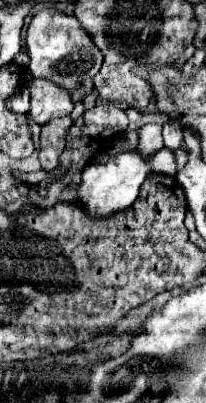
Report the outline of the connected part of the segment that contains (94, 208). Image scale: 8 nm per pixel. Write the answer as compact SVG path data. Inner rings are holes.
M163 147L149 157L143 157L139 151L129 151L129 153L111 157L105 165L87 165L83 169L83 177L81 177L81 185L79 185L79 197L81 197L79 203L85 205L93 217L105 217L115 211L127 209L137 199L137 193L139 193L139 187L143 185L143 181L155 173L169 175L169 177L177 175L177 161L175 161L175 153L171 149Z

